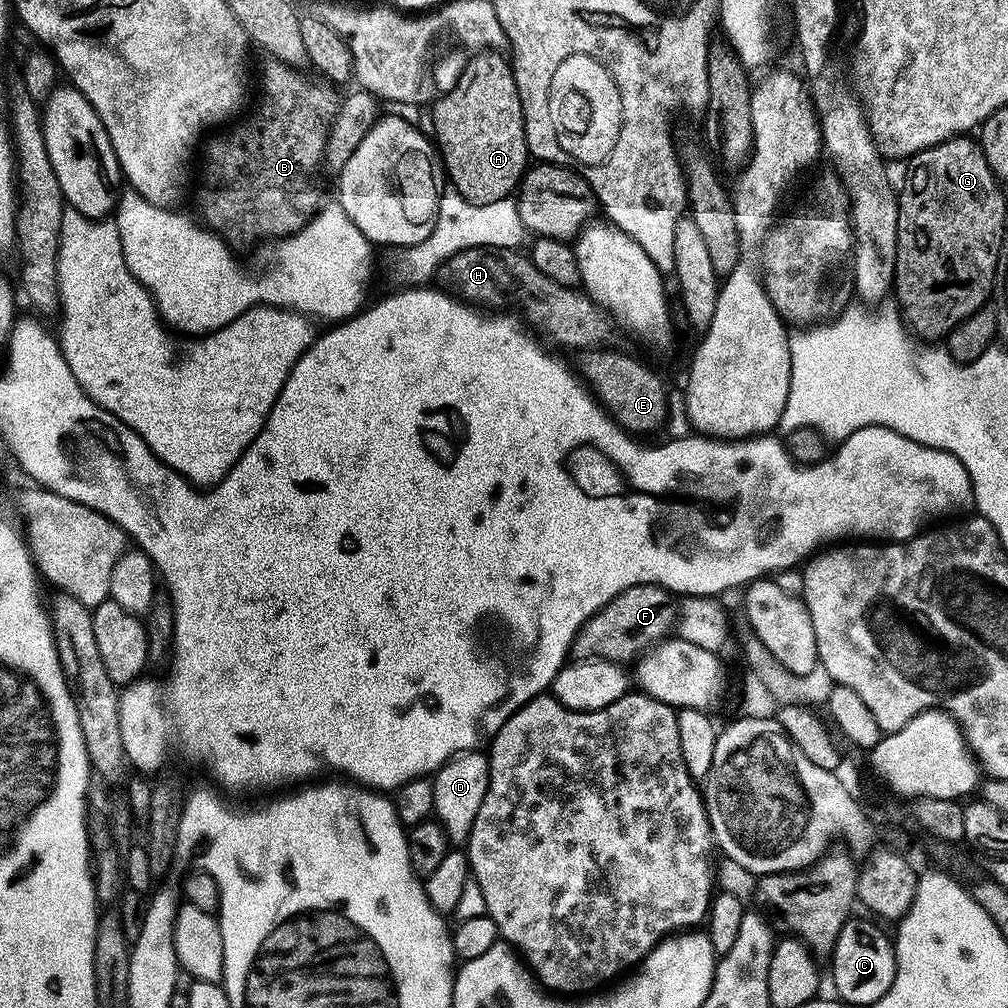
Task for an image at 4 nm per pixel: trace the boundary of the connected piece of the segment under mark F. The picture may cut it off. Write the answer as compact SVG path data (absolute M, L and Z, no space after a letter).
M657 584L628 587L589 618L569 648L573 661L606 660L619 664L635 661L649 648L666 640L677 627L678 608L667 589Z

